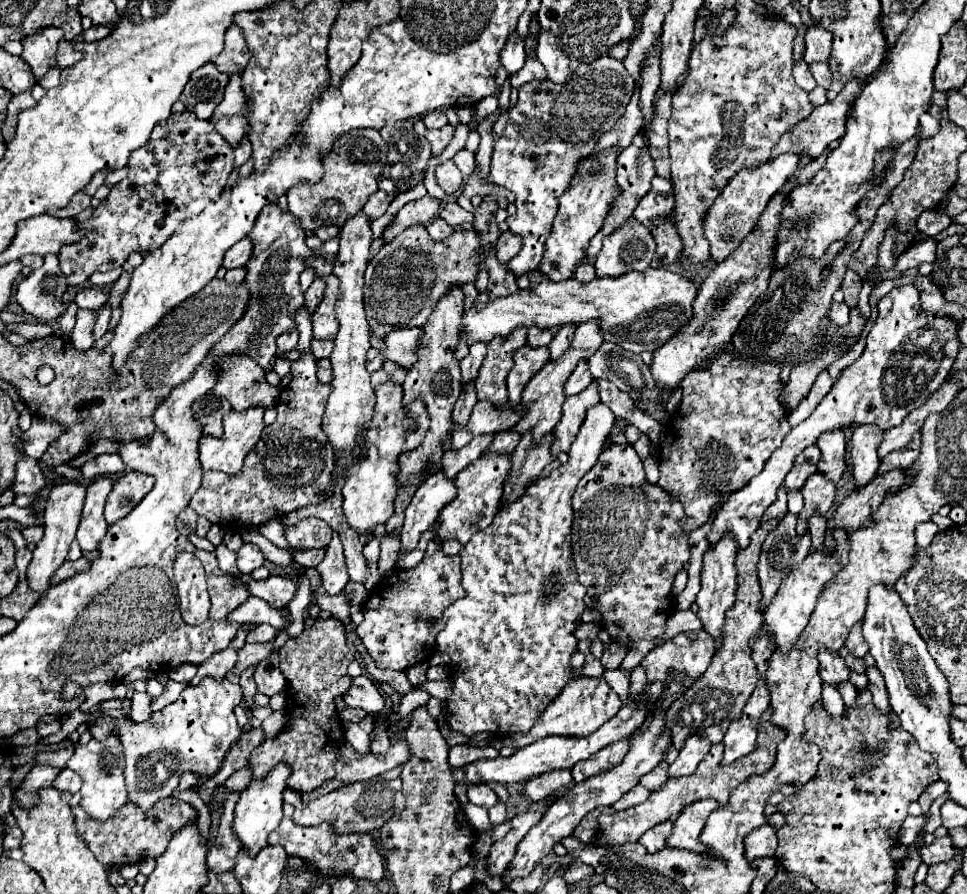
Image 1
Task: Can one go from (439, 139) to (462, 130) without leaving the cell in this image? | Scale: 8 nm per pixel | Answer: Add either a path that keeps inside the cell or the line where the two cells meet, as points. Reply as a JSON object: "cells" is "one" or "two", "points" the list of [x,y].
{"cells":"two","points":[[439,156],[440,154],[442,154],[442,152],[444,152],[446,147],[450,144],[450,141],[454,138],[457,126]]}

